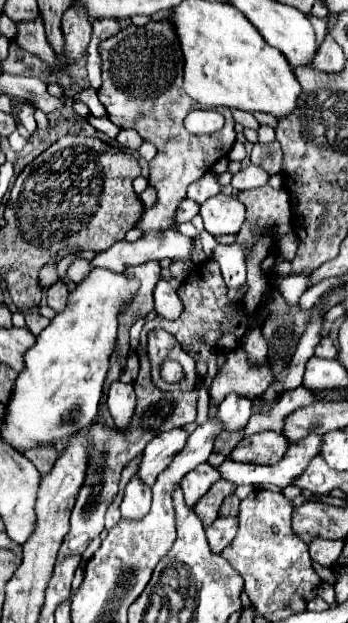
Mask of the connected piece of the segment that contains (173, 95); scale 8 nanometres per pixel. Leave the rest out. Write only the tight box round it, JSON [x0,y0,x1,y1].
[97,22,235,232]

